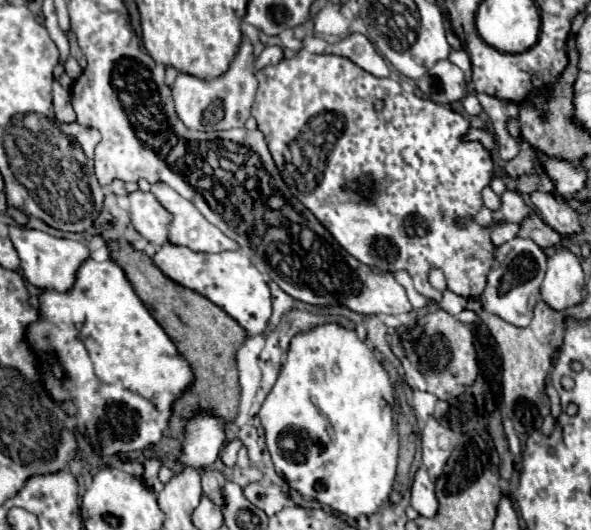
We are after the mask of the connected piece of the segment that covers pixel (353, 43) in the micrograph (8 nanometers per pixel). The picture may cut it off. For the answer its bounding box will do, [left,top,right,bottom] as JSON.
[326,33,390,77]

